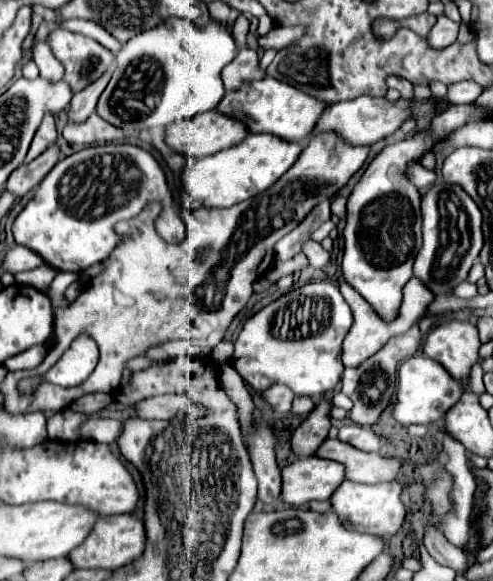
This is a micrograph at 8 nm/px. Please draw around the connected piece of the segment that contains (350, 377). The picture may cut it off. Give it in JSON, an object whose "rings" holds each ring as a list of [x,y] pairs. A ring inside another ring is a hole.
{"rings":[[[413,326],[413,330],[409,330],[401,336],[393,336],[377,354],[373,354],[373,358],[365,360],[361,366],[345,368],[343,380],[341,380],[341,392],[353,400],[353,408],[347,412],[347,418],[351,418],[353,422],[359,422],[359,424],[377,422],[381,412],[389,406],[391,396],[395,394],[399,364],[403,360],[407,360],[409,356],[413,356],[419,346],[421,346],[421,332],[417,326]]]}

